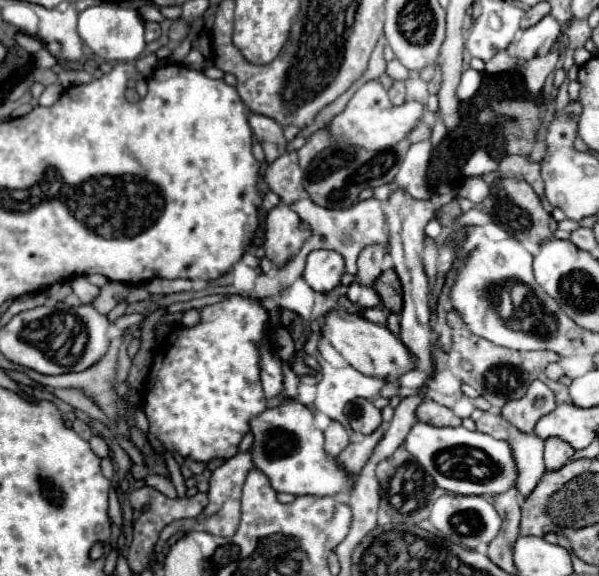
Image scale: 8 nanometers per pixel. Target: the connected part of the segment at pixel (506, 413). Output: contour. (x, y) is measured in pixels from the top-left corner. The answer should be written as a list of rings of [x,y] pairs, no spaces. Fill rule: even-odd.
[[[540,380],[532,382],[526,394],[518,400],[508,400],[502,408],[502,416],[522,432],[532,432],[536,422],[556,408],[554,392]]]

